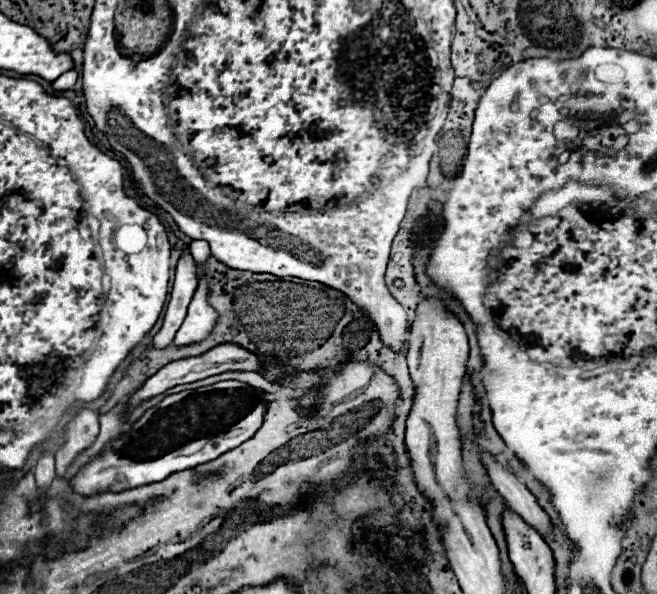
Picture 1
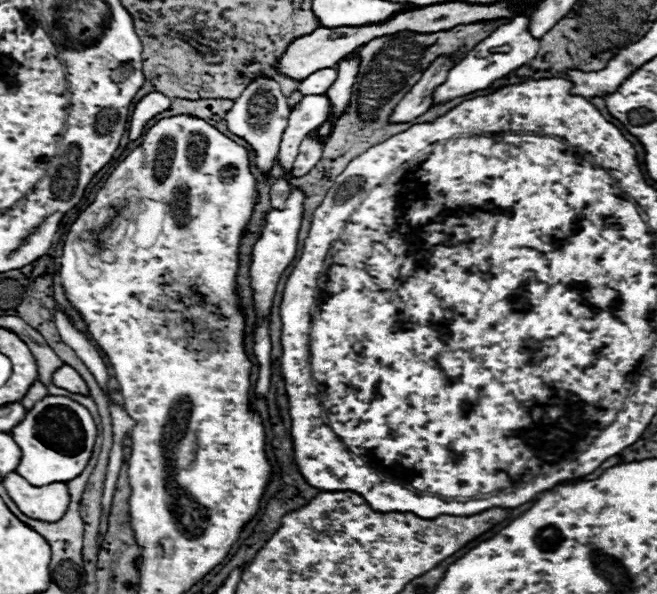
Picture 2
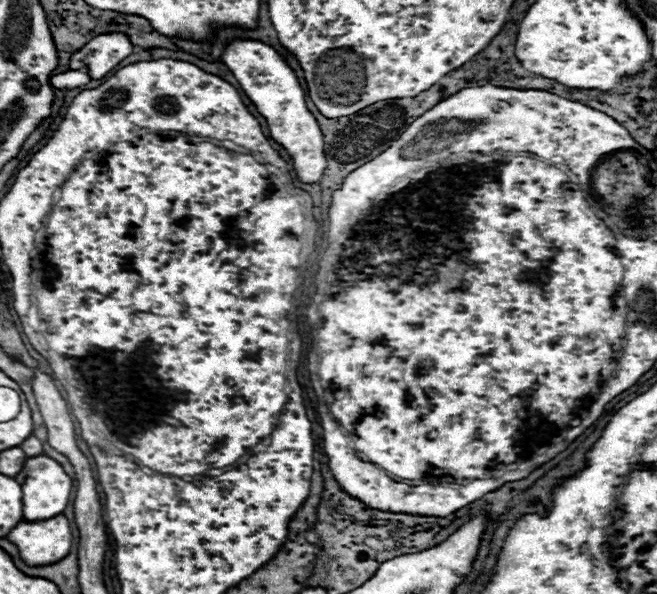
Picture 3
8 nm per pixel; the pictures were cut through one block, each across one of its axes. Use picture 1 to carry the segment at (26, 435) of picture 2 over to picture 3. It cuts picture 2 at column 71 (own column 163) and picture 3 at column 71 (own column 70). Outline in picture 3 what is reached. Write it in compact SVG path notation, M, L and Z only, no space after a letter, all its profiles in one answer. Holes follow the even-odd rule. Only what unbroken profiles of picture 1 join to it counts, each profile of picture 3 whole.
M46 454L30 456L24 468L16 474L16 482L20 482L24 490L24 520L28 522L44 520L64 512L70 498L70 490L72 490L72 478L64 472L64 468L54 458Z

